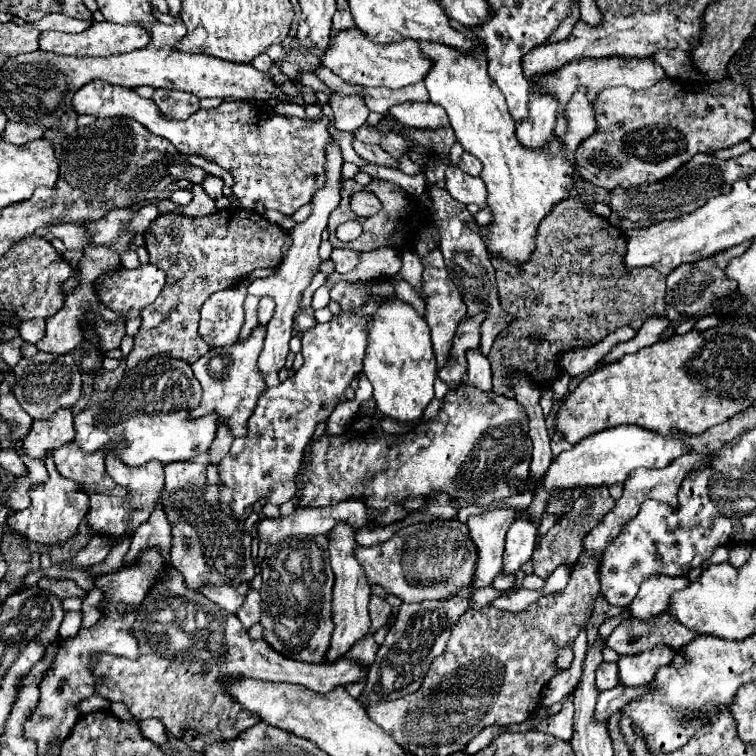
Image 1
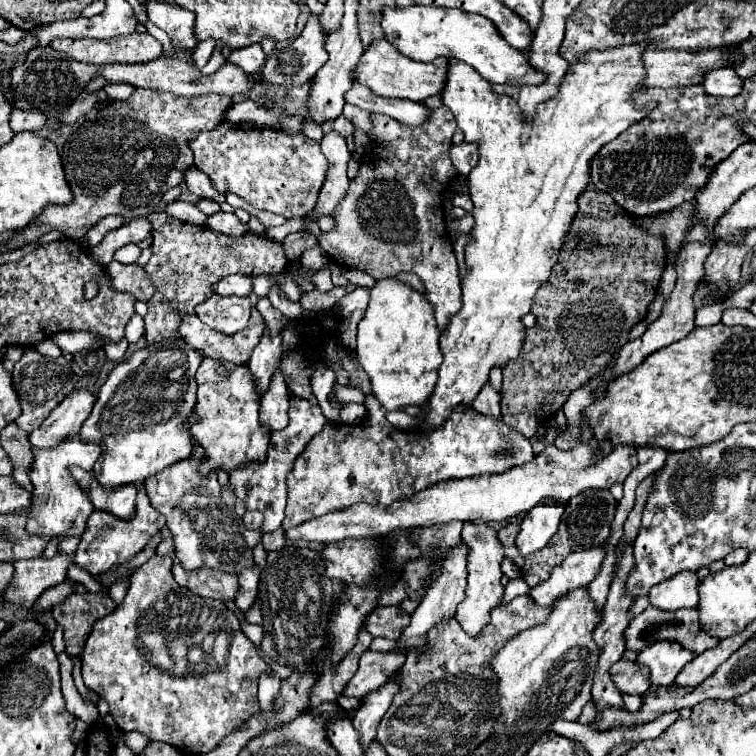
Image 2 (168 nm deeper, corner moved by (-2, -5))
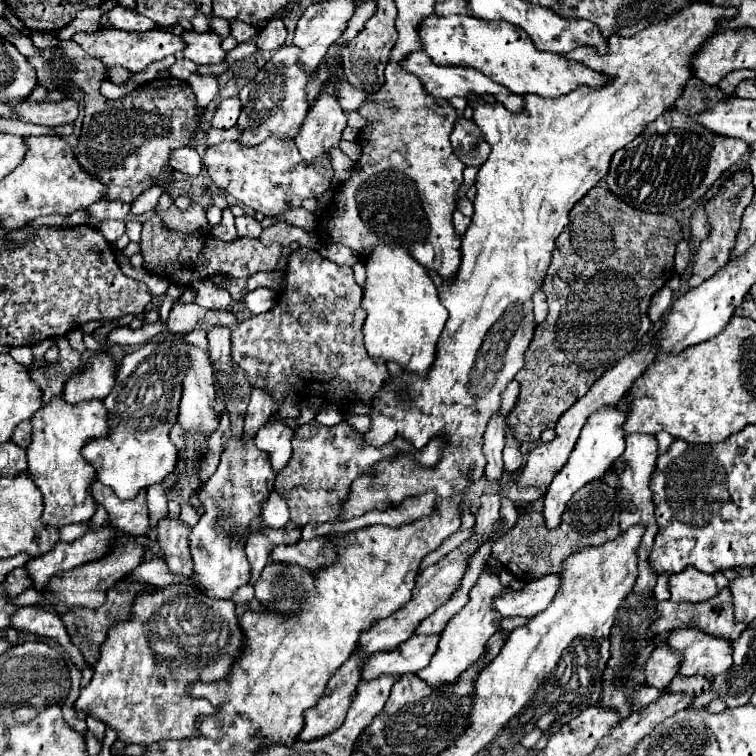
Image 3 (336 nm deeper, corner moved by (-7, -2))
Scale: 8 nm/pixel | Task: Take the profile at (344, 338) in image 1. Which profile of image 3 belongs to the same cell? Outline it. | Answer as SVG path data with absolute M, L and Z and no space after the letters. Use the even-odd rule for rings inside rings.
M272 491L272 497L268 497L268 501L264 503L262 521L274 529L280 529L286 525L286 521L290 521L288 505L284 505L284 499L280 497L280 493Z

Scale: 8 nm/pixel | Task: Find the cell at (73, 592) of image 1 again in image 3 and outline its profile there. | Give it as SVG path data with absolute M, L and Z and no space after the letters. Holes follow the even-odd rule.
M124 579L124 583L120 583L108 591L106 603L100 609L72 609L72 613L68 613L68 617L62 617L72 643L82 651L86 663L96 663L100 659L100 645L104 643L108 629L120 621L128 621L128 617L132 615L134 599L138 597L138 593L148 593L148 591L154 591L154 585Z

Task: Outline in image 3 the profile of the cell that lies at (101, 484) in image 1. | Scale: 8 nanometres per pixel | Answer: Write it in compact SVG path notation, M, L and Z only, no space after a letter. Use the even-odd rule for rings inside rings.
M142 489L136 499L122 501L116 495L108 495L106 503L102 503L104 509L108 511L110 525L126 531L126 533L136 533L136 535L146 535L150 531L150 515L146 507L146 491Z

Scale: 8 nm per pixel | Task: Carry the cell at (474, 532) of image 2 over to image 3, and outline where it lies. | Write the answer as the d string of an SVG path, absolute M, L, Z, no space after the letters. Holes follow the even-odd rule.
M486 569L482 571L478 583L474 585L474 589L470 591L470 601L466 603L466 607L448 621L446 629L442 631L442 639L436 651L436 657L430 661L428 667L420 669L420 679L424 683L428 683L430 687L442 687L442 685L450 685L456 683L460 679L460 675L470 669L484 653L486 649L486 641L490 635L494 635L498 631L500 625L500 615L494 613L492 605L488 605L488 601L492 601L492 597L496 597L496 593L500 593L500 589L504 589L504 585L500 583L498 577L492 577Z

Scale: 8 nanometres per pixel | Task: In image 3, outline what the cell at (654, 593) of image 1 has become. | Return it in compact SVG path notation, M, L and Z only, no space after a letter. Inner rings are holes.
M688 567L670 577L670 593L672 593L672 601L700 603L712 599L718 593L718 587L712 575Z

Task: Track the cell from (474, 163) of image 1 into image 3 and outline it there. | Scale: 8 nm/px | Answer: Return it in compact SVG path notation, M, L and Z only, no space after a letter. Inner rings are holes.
M458 117L452 129L450 141L452 141L454 153L458 155L460 161L464 161L464 165L480 167L490 155L490 145L486 143L486 139L482 137L482 131L472 119Z

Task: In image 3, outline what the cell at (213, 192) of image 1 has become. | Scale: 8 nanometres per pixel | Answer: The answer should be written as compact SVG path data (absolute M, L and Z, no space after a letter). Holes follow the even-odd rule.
M188 147L176 149L176 151L172 153L168 165L170 165L174 171L186 173L186 175L190 175L190 177L200 175L200 171L202 171L202 159L200 159L198 151L188 149Z

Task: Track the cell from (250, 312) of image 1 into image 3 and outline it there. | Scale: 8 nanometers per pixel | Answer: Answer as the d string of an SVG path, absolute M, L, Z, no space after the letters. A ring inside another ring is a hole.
M300 247L290 255L290 263L288 263L284 275L284 287L279 294L276 305L262 313L262 315L252 315L248 319L244 319L242 323L236 323L236 319L232 317L230 311L206 311L200 309L194 303L182 305L182 303L174 303L168 319L158 319L152 325L142 325L140 329L130 329L130 327L118 327L112 333L108 333L108 341L106 343L98 343L92 335L84 335L84 345L88 351L104 351L110 349L112 345L142 345L148 343L150 339L154 339L158 333L190 333L194 329L212 329L216 325L228 325L232 329L232 357L234 361L246 371L246 375L250 377L250 383L254 387L260 389L268 389L270 395L276 399L276 413L280 411L282 401L294 393L300 397L310 397L310 395L318 395L324 397L326 401L332 401L340 411L344 411L346 407L350 407L352 403L370 403L372 397L382 389L384 381L388 379L388 369L386 363L382 359L372 359L364 347L364 333L362 333L362 325L364 325L364 309L360 305L360 297L362 297L362 287L356 283L354 279L354 271L352 267L342 267L336 265L328 259L324 259L318 251Z

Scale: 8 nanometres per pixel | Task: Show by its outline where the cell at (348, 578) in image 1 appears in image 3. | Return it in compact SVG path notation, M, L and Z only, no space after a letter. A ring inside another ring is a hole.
M356 653L330 677L324 697L316 703L314 709L308 709L304 713L306 725L300 733L300 741L314 741L320 737L326 737L334 733L346 719L348 707L350 707L350 695L354 693L360 673L358 673L358 661Z

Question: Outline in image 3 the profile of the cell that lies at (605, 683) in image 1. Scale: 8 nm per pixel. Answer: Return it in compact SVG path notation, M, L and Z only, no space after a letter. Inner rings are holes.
M666 643L656 647L652 657L648 659L648 665L646 665L648 685L658 687L658 689L668 687L670 681L678 675L682 661L684 661L684 657L676 649L670 649Z

